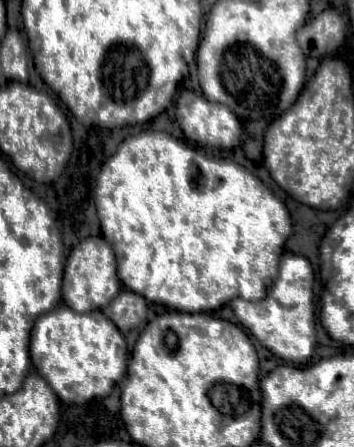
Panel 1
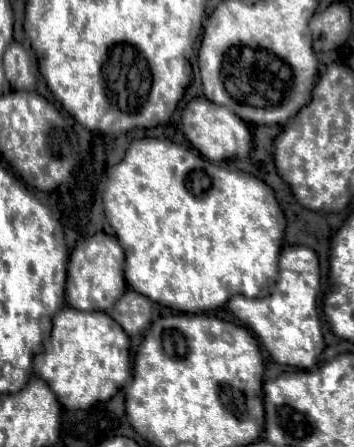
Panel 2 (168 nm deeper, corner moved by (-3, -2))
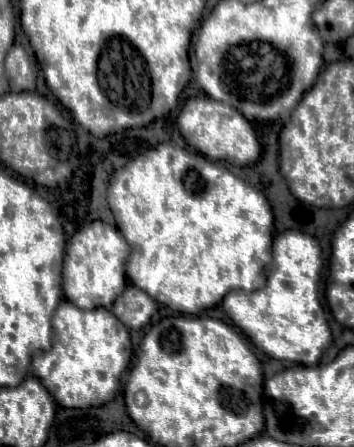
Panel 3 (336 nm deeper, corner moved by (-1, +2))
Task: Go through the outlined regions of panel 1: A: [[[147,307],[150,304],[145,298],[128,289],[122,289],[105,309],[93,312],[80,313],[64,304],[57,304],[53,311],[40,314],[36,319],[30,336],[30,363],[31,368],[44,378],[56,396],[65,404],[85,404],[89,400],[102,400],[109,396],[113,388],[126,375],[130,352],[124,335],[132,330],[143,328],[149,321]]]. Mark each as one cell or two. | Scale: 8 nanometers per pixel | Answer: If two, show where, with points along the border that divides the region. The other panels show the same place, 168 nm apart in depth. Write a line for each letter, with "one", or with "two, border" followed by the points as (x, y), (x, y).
A: two, border (101, 311), (114, 323), (124, 334)

